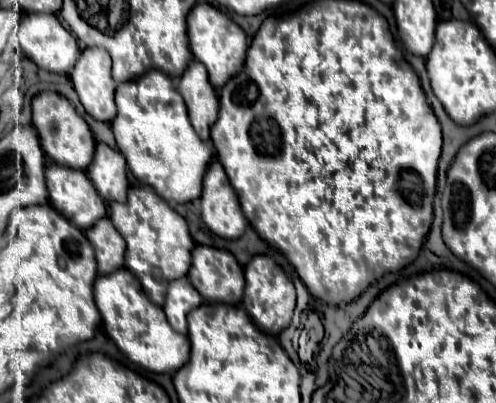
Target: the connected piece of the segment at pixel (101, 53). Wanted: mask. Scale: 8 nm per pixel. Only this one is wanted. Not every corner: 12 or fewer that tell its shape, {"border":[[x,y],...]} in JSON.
{"border":[[81,50],[71,80],[85,110],[111,122],[109,52]]}

